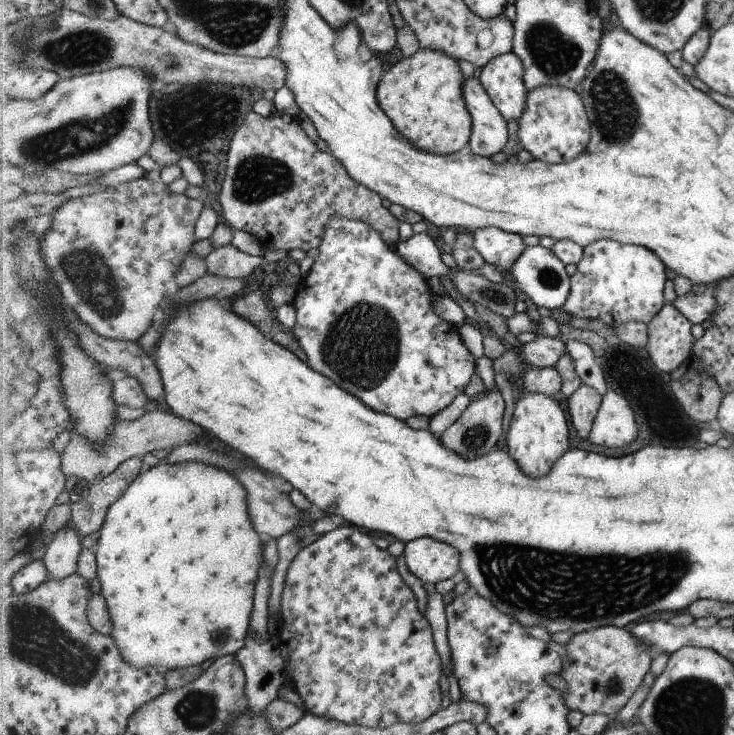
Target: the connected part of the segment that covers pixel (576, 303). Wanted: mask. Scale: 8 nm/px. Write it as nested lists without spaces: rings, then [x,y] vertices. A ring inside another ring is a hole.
[[[596,240],[583,248],[582,260],[577,264],[576,273],[571,276],[571,289],[562,309],[572,318],[597,318],[612,326],[630,322],[649,323],[660,314],[660,308],[664,306],[664,284],[664,262],[652,249],[620,244],[616,240]]]

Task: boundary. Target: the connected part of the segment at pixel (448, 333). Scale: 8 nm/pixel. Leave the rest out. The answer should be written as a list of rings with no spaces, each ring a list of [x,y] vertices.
[[[334,216],[334,220],[330,226],[326,228],[326,234],[322,236],[322,244],[318,250],[312,254],[314,264],[305,277],[304,282],[296,290],[294,301],[291,302],[296,310],[296,326],[292,329],[298,344],[302,346],[302,350],[308,356],[308,362],[314,370],[322,372],[324,376],[330,376],[330,380],[334,380],[336,384],[342,384],[342,388],[346,388],[346,392],[354,392],[354,396],[358,396],[362,402],[366,402],[370,408],[376,408],[378,412],[388,412],[398,416],[400,420],[406,420],[410,416],[434,416],[436,412],[440,412],[442,408],[446,408],[452,403],[458,394],[464,393],[464,388],[468,386],[472,374],[474,374],[474,356],[468,352],[468,348],[462,344],[460,334],[455,326],[448,324],[446,320],[442,320],[434,308],[432,308],[432,292],[424,280],[424,276],[420,272],[416,272],[412,266],[408,266],[394,249],[387,245],[381,233],[377,229],[372,228],[365,221],[348,220],[342,216]]]

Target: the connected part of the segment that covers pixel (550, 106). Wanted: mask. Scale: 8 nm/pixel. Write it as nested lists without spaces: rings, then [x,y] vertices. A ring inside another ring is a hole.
[[[542,86],[528,90],[528,106],[525,114],[518,120],[518,136],[524,150],[532,154],[532,158],[548,164],[562,164],[581,159],[581,153],[589,148],[591,128],[588,124],[586,108],[582,106],[576,89],[564,86]],[[550,132],[552,132],[552,154],[550,154]],[[534,138],[540,140],[540,152],[534,156]],[[558,154],[558,156],[554,156]]]

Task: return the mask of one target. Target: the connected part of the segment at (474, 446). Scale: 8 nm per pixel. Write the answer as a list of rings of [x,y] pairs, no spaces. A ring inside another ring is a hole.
[[[483,355],[477,364],[478,375],[481,378],[481,382],[484,386],[484,392],[481,392],[480,396],[476,397],[470,406],[462,412],[460,420],[456,422],[456,426],[448,428],[444,434],[442,434],[442,440],[462,452],[462,454],[468,454],[468,456],[476,456],[476,454],[484,454],[484,452],[490,452],[492,446],[496,446],[496,442],[500,440],[500,434],[504,430],[504,410],[506,406],[504,405],[504,399],[502,399],[502,393],[496,387],[494,382],[495,370],[492,368],[492,362],[490,358]]]

